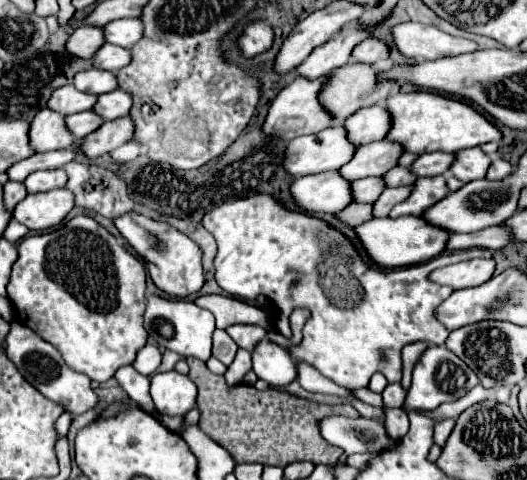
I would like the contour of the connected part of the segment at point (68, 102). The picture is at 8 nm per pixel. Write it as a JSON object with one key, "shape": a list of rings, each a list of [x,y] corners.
{"shape":[[[73,84],[69,86],[61,86],[53,92],[53,96],[49,98],[49,108],[53,108],[55,112],[65,112],[65,114],[75,114],[75,112],[83,112],[83,110],[91,110],[97,102],[95,94],[89,92],[81,92],[77,90]]]}

